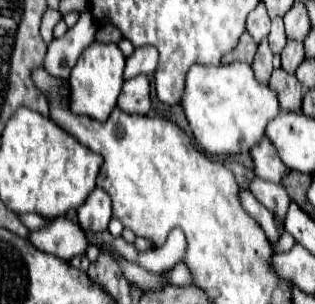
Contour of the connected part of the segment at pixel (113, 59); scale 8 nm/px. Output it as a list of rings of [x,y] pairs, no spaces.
[[[92,41],[82,57],[78,59],[76,67],[72,69],[72,75],[68,79],[70,83],[70,111],[80,117],[90,117],[94,121],[106,121],[110,113],[116,107],[116,99],[122,89],[122,71],[124,71],[124,55],[114,43],[98,43]]]

